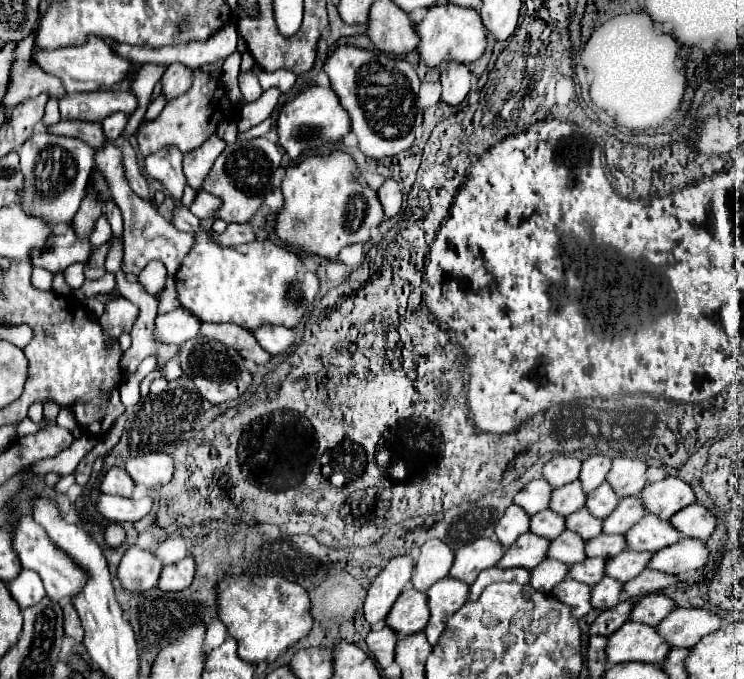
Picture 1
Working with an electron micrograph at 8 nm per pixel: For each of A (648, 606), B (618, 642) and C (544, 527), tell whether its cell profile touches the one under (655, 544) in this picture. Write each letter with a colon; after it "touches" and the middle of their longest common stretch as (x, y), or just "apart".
A: apart
B: apart
C: apart

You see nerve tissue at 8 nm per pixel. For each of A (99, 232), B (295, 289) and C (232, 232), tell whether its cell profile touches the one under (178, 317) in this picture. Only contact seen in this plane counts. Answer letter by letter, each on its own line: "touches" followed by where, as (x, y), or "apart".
A: apart
B: touches (191, 313)
C: apart

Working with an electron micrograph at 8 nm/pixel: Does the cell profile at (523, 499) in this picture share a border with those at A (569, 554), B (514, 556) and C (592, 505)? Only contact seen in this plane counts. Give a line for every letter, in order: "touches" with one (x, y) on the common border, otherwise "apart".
A: apart
B: apart
C: apart

